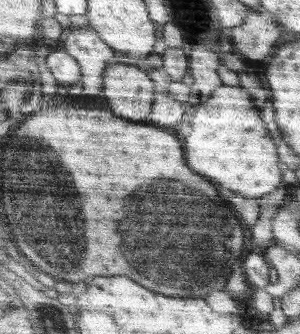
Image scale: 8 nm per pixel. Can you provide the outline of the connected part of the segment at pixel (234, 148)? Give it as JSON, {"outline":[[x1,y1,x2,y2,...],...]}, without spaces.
{"outline":[[223,84,196,111,189,121,193,133,185,140,187,159,195,171,250,198,268,196,284,184,277,143,245,87]]}

